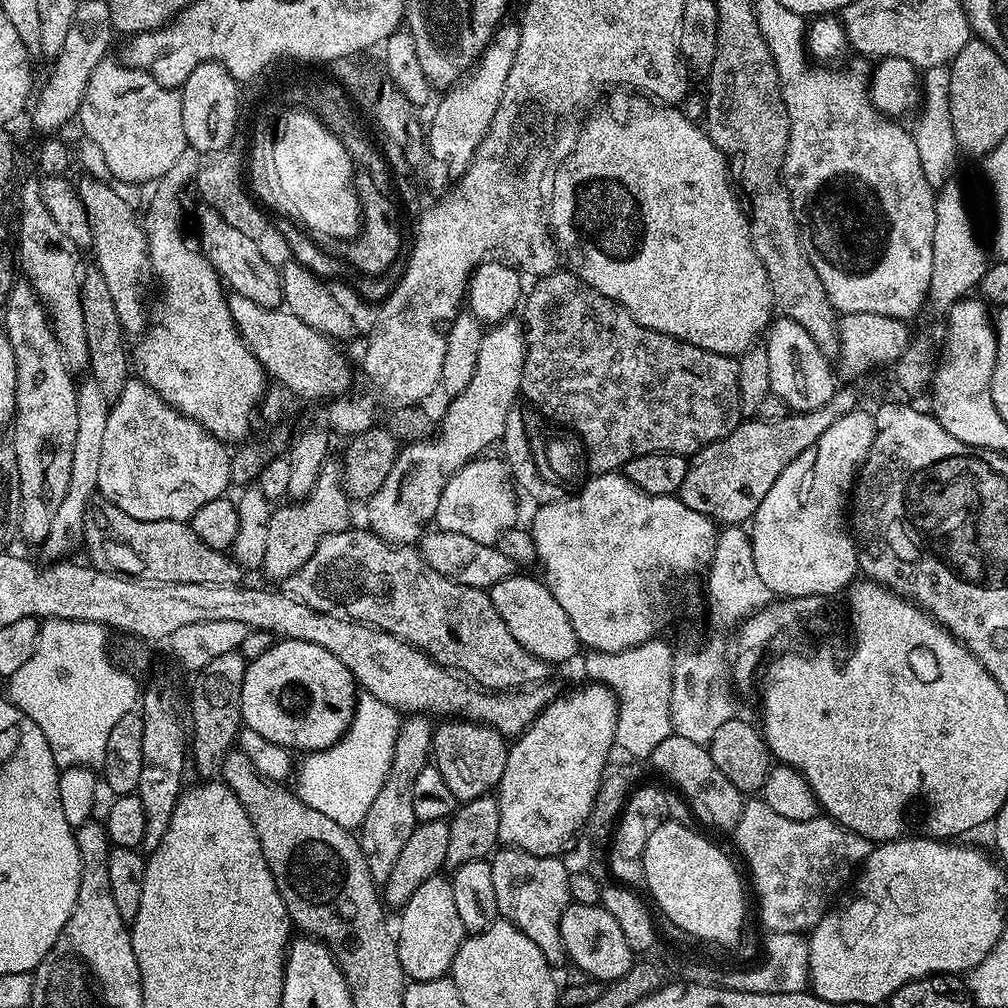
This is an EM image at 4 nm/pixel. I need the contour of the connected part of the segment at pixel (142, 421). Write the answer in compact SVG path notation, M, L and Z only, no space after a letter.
M139 378L129 379L122 394L110 404L108 417L106 418L106 434L103 435L102 458L99 459L98 469L98 492L104 495L105 501L111 502L114 506L118 506L118 510L126 510L126 514L130 514L130 518L138 518L146 522L162 522L163 520L183 520L191 521L192 515L196 513L202 506L206 506L206 502L214 502L220 496L225 495L230 488L231 478L231 455L225 441L214 438L205 428L198 422L194 422L188 416L181 414L177 408L171 408L168 403L161 398L152 388L149 388L143 380Z

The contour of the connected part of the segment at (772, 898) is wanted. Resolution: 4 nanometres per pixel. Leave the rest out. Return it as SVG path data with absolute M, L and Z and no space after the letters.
M763 799L753 800L756 800L753 804L752 801L745 803L734 835L736 844L740 847L749 870L752 871L752 884L756 887L757 898L760 899L760 920L768 932L807 933L815 928L825 912L829 911L836 891L848 879L849 883L857 869L863 865L870 851L870 841L834 820L817 818L806 822L794 822L790 818L782 818L782 814L774 814L774 810L770 810L770 806L765 804Z

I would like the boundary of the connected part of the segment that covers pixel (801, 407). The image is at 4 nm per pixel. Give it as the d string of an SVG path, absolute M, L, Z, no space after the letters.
M783 314L777 315L768 325L767 336L771 395L781 399L793 413L809 412L826 406L826 402L830 402L830 398L836 393L838 380L834 375L833 365L822 354L822 350L818 350L814 338L810 338L810 334L806 334L806 329L798 326L798 322Z

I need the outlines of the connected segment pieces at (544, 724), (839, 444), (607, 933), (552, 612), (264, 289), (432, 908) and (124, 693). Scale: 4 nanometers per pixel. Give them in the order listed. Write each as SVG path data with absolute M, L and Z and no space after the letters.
M593 682L586 683L585 688L580 688L577 692L568 692L565 696L557 695L549 700L548 705L537 714L532 725L519 736L515 737L514 743L509 747L506 758L506 770L502 770L500 787L498 789L498 801L500 805L500 819L498 821L499 843L510 848L520 848L523 852L538 854L539 856L560 856L563 848L576 836L576 831L583 829L588 822L588 815L594 806L596 791L600 785L600 780L604 777L605 771L610 763L608 751L613 750L616 743L616 719L619 714L619 706L615 693L604 684Z
M857 410L838 418L822 438L810 450L798 454L782 474L778 482L770 486L762 506L750 521L750 537L753 544L754 563L758 575L772 594L780 598L819 596L827 598L835 592L843 593L857 579L858 553L856 541L846 519L850 493L855 485L858 469L868 456L876 433L876 417L871 411Z
M569 903L560 919L560 929L567 959L593 981L611 982L632 969L634 953L626 934L622 934L622 926L614 922L614 914L599 904Z
M513 574L499 580L488 593L499 617L507 623L510 634L538 659L556 665L570 661L580 651L570 618L541 579Z
M204 206L200 212L200 240L198 247L204 256L214 266L221 281L235 295L250 298L250 302L258 302L263 308L281 307L284 295L280 285L280 269L264 257L264 252L257 241L246 238L239 230L234 230L230 222L226 222L214 209Z
M444 874L426 878L426 882L422 882L414 894L410 894L410 902L399 909L398 916L400 933L394 936L394 943L405 977L413 981L448 976L454 958L466 939L462 918L458 918L458 909L454 903L451 879Z
M45 619L40 626L34 654L30 654L28 661L19 670L14 670L14 674L7 677L7 699L18 705L38 726L38 730L46 734L46 742L54 754L57 769L99 769L106 758L106 742L110 739L110 730L114 730L118 718L130 714L137 707L136 680L108 657L108 636L109 629L103 624Z

